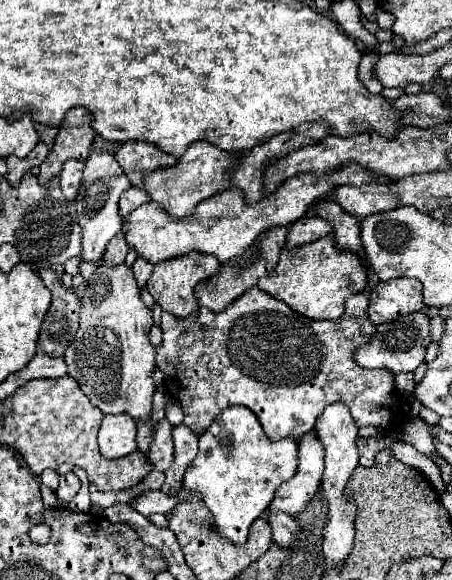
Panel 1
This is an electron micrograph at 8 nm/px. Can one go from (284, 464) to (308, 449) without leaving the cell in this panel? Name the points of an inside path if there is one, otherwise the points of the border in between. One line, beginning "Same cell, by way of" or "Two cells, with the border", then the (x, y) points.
Two cells, with the border (268, 512), (268, 507), (271, 505), (273, 498), (275, 498), (277, 490), (283, 485), (283, 482), (290, 480), (297, 471), (297, 440)

